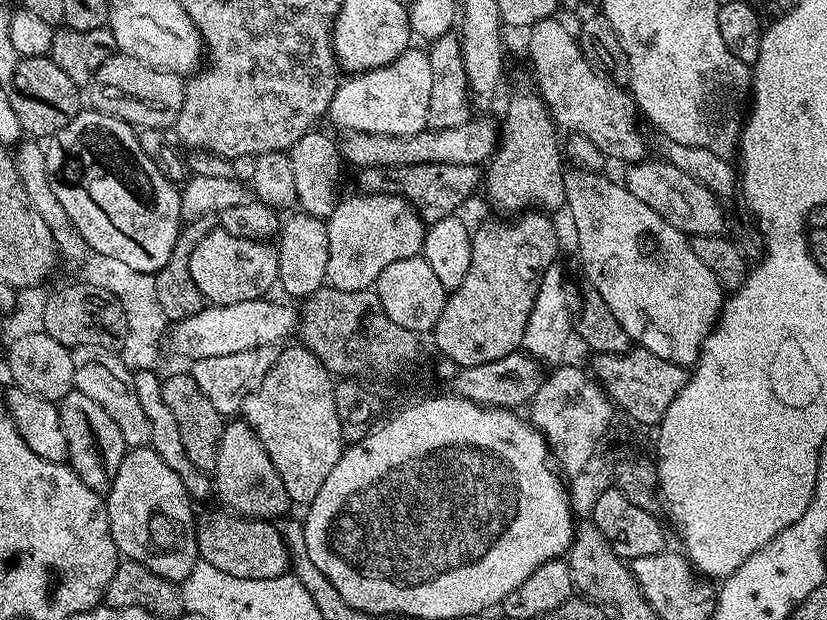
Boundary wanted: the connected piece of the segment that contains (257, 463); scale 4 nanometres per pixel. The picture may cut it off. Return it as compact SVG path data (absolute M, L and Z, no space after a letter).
M232 418L224 425L224 433L218 442L216 470L211 473L215 499L220 499L225 509L245 516L247 520L279 521L289 515L290 501L266 446L254 434L254 430L242 418Z

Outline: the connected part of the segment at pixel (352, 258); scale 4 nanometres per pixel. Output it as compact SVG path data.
M387 191L359 195L349 200L341 199L332 216L326 220L330 234L327 283L338 290L371 289L390 262L419 256L424 246L426 225L403 196Z

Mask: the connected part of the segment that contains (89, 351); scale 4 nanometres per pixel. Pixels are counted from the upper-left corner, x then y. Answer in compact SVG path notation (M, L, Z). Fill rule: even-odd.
M78 346L72 349L74 358L75 391L86 394L86 398L94 398L110 418L114 418L118 430L122 430L122 438L129 449L151 445L150 418L146 418L146 410L142 410L142 401L138 399L138 390L134 390L133 369L124 365L124 360L111 348L102 346Z

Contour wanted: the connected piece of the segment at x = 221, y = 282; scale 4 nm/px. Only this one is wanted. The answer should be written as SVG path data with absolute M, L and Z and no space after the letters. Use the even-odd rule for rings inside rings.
M217 226L194 246L194 254L190 254L190 278L194 278L194 286L202 290L205 301L212 306L263 300L280 279L277 245L235 236Z

